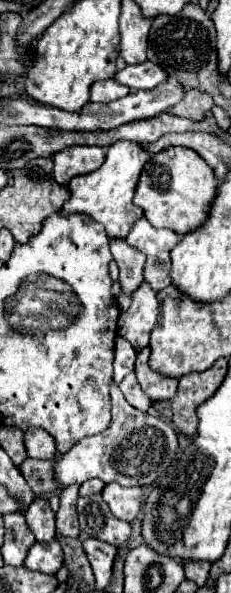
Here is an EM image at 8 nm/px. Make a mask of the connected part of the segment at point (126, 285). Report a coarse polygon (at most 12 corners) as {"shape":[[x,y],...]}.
{"shape":[[111,241],[121,291],[143,283],[143,255],[127,241]]}

